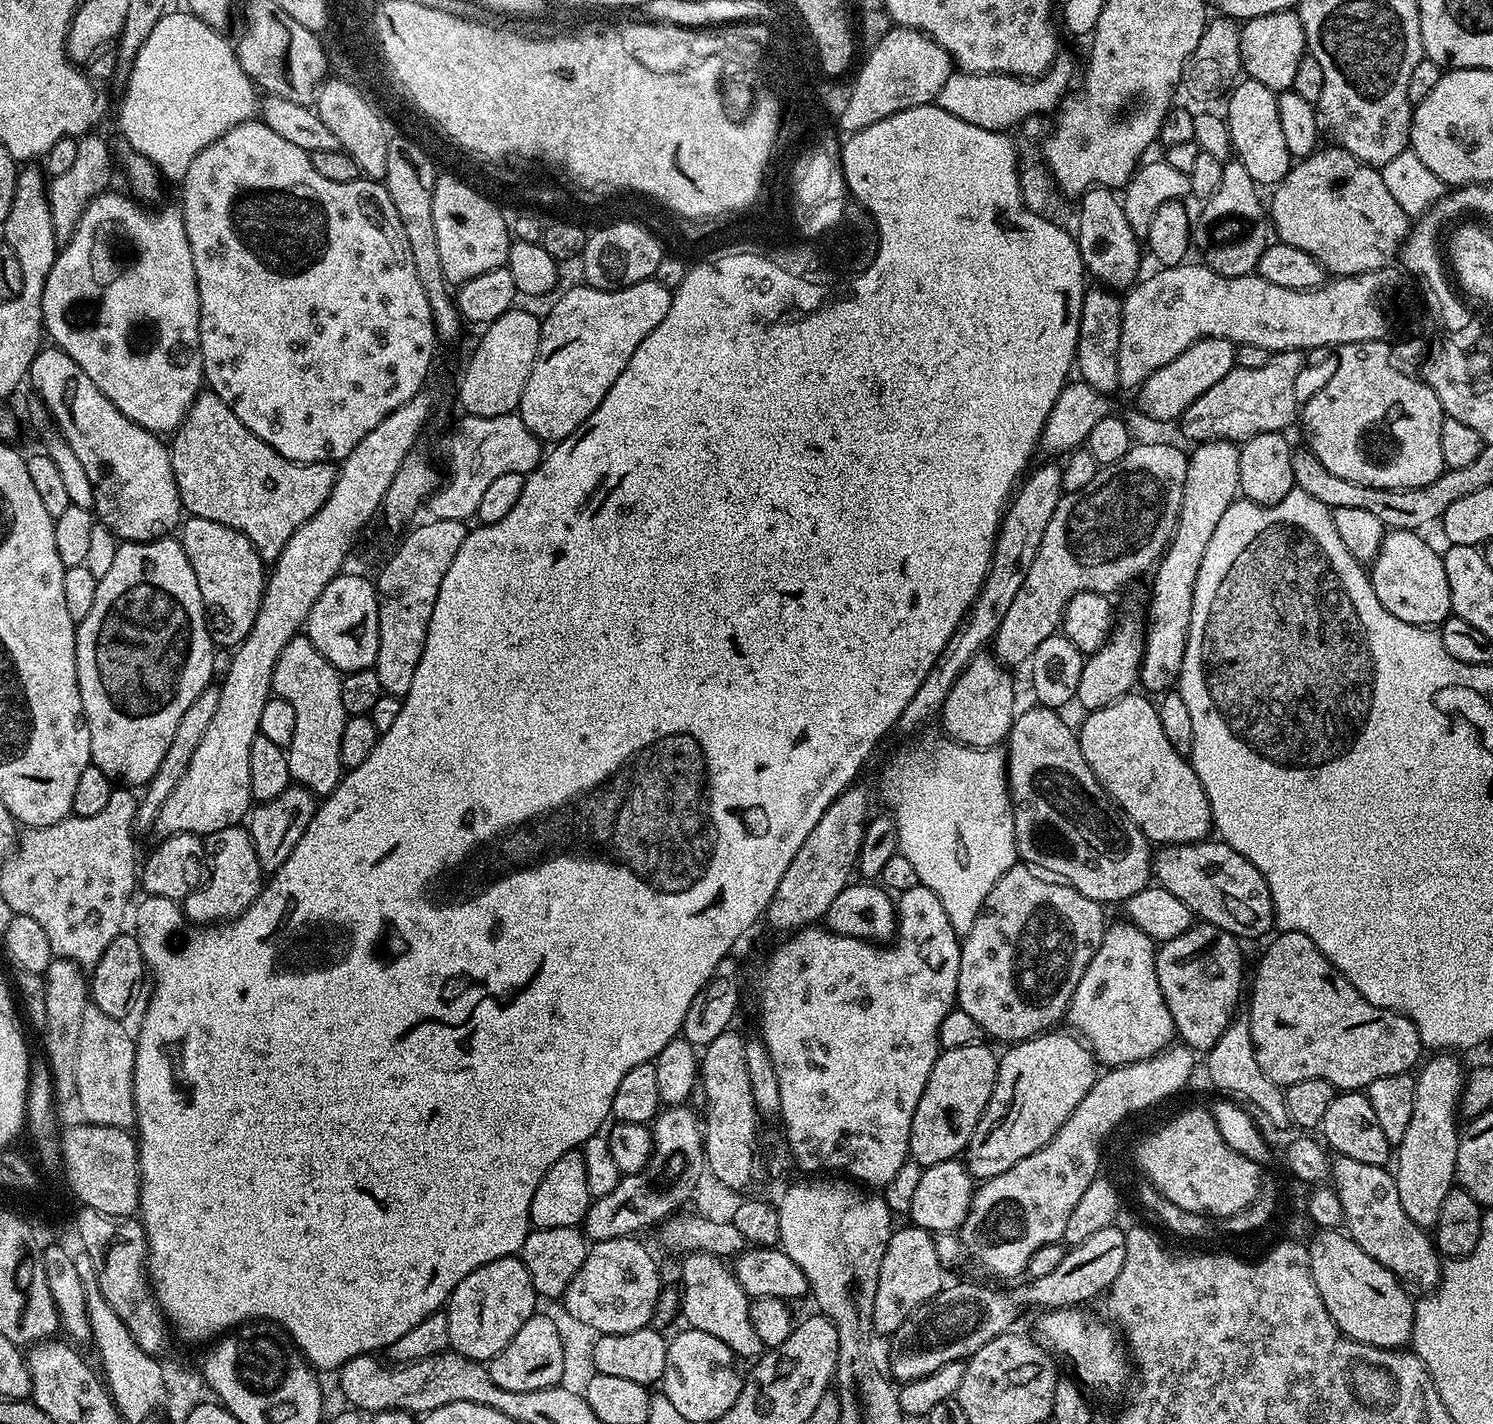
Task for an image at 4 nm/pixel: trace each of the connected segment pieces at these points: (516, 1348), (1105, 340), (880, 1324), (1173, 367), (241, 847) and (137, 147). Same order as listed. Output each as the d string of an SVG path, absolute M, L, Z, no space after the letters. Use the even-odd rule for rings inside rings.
M533 1314L514 1334L514 1338L486 1367L490 1378L502 1386L502 1390L542 1390L554 1388L564 1376L564 1336L560 1328L548 1316Z
M1092 286L1082 298L1078 322L1075 371L1079 379L1094 390L1112 394L1120 388L1120 339L1122 338L1122 300L1115 291ZM1096 287L1096 288L1092 288Z
M907 1226L897 1227L886 1246L886 1254L882 1254L882 1266L878 1266L878 1290L874 1294L874 1326L876 1332L891 1334L918 1310L930 1298L940 1293L945 1287L945 1265L936 1249L936 1236L925 1228Z
M1217 336L1194 341L1189 348L1182 350L1182 354L1178 354L1178 358L1166 362L1166 366L1154 370L1144 379L1138 389L1141 410L1152 420L1179 421L1195 400L1202 398L1210 386L1222 382L1222 378L1236 367L1236 349L1237 345L1231 340Z
M237 826L210 834L206 838L206 848L210 853L210 871L200 887L182 901L185 917L196 926L235 920L255 902L262 887L260 859L247 827Z
M168 10L157 25L154 26L150 36L142 43L141 49L138 50L137 56L133 60L132 72L126 81L128 89L124 92L124 102L120 106L120 132L124 135L125 142L129 144L127 147L131 151L137 152L139 156L146 157L151 164L156 165L165 181L183 181L190 162L194 162L194 158L198 158L198 154L202 154L202 150L206 150L206 146L210 146L210 142L222 138L222 134L226 134L234 126L245 124L247 120L251 120L257 115L258 89L252 83L252 79L242 70L242 66L236 57L235 47L229 41L227 44L220 36L223 35L217 29L211 28L209 24L202 22L187 10L181 10L181 12Z

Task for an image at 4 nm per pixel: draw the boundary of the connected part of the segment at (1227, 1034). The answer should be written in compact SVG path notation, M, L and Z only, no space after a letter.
M1234 1022L1229 1026L1222 1034L1222 1038L1218 1038L1218 1042L1214 1042L1212 1049L1207 1052L1206 1060L1208 1060L1208 1076L1220 1094L1233 1101L1243 1102L1248 1106L1253 1104L1254 1107L1260 1108L1261 1114L1272 1124L1289 1123L1284 1088L1266 1078L1266 1074L1262 1074L1262 1066L1258 1066L1247 1022Z

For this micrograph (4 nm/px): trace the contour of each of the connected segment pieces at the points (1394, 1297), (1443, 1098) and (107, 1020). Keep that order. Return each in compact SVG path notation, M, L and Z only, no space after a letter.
M1322 1228L1313 1231L1312 1241L1307 1241L1308 1257L1310 1258L1310 1270L1314 1278L1314 1286L1318 1286L1318 1294L1322 1298L1322 1302L1326 1306L1326 1310L1330 1314L1330 1318L1334 1318L1334 1322L1338 1326L1338 1330L1342 1330L1342 1334L1346 1334L1350 1339L1357 1340L1363 1344L1370 1346L1378 1346L1379 1348L1391 1348L1400 1350L1405 1347L1412 1339L1412 1322L1414 1320L1414 1300L1406 1291L1400 1279L1390 1270L1386 1270L1386 1266L1382 1266L1382 1262L1374 1262L1374 1258L1370 1258L1370 1254L1366 1254L1366 1250L1362 1250L1362 1246L1358 1246L1358 1242L1354 1242L1352 1237L1343 1231L1335 1228Z
M1459 1055L1433 1056L1436 1056L1433 1060L1425 1059L1422 1067L1415 1073L1414 1114L1410 1114L1410 1126L1406 1126L1402 1142L1394 1148L1394 1175L1402 1210L1406 1210L1406 1218L1425 1230L1435 1229L1438 1210L1446 1194L1457 1183L1456 1159L1460 1132L1458 1124L1456 1128L1456 1116L1458 1117L1458 1105L1461 1103L1461 1092L1466 1079L1466 1069L1456 1057Z
M89 1002L86 1010L82 1010L82 1027L78 1033L78 1090L74 1104L80 1107L85 1121L98 1126L114 1126L131 1129L136 1123L136 1107L134 1106L134 1058L136 1042L133 1033L128 1033L129 1025L122 1020L110 1018L110 1014L102 1014L98 1006Z

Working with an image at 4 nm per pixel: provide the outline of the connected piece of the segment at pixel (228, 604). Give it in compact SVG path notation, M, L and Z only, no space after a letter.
M188 516L178 532L180 545L194 566L194 578L198 578L198 590L202 590L204 617L208 633L217 649L235 649L250 634L254 618L262 606L266 583L266 562L258 550L238 530L222 526L222 522L210 522L210 518Z

